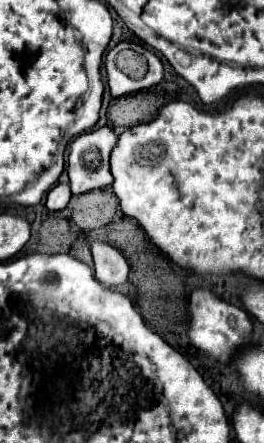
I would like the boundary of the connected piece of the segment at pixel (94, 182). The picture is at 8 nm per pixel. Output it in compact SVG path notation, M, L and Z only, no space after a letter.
M102 126L76 136L68 154L68 176L72 194L84 194L112 184L108 156L116 144L116 134Z

